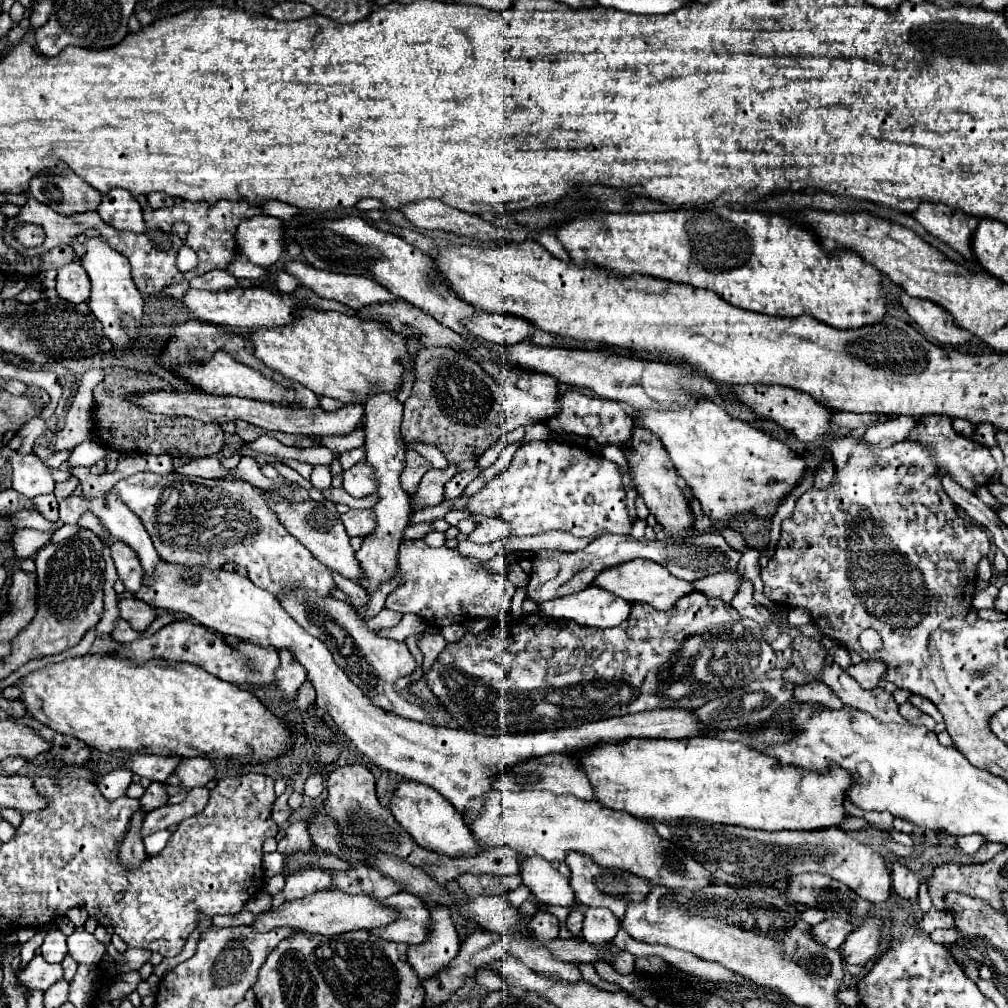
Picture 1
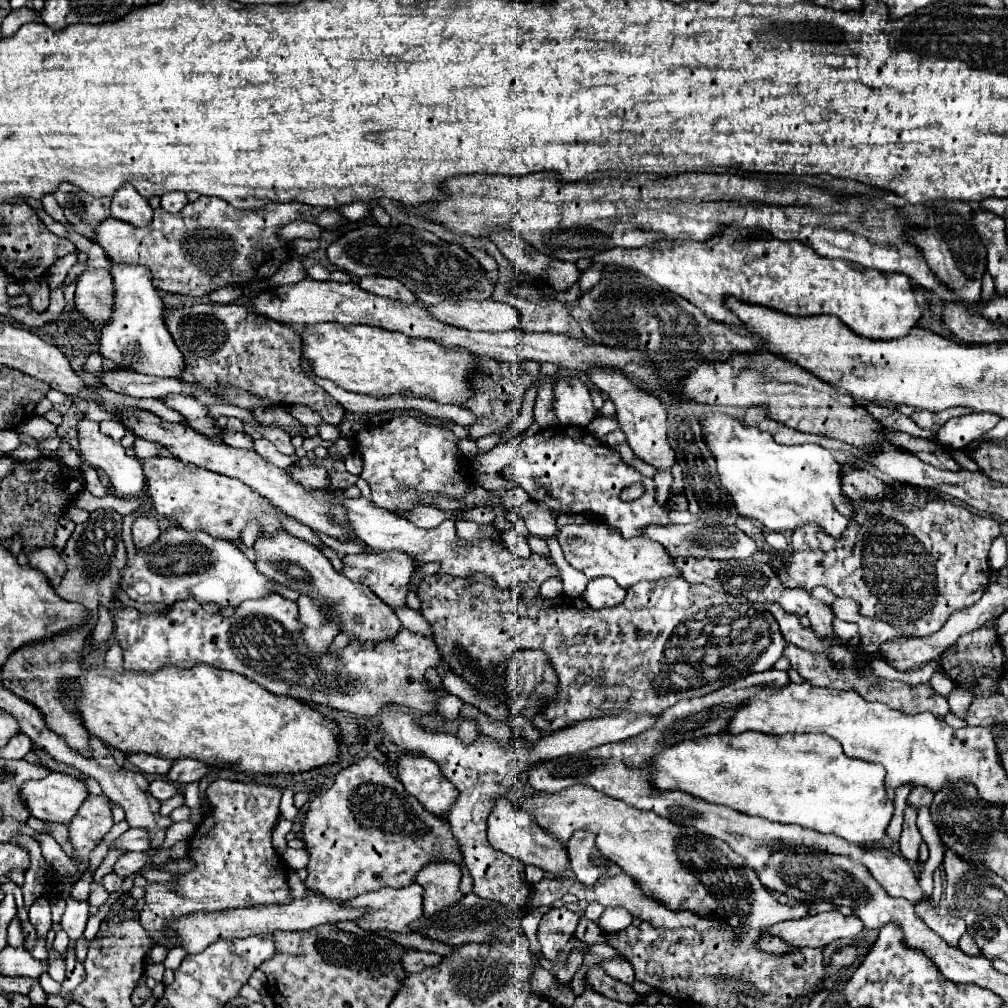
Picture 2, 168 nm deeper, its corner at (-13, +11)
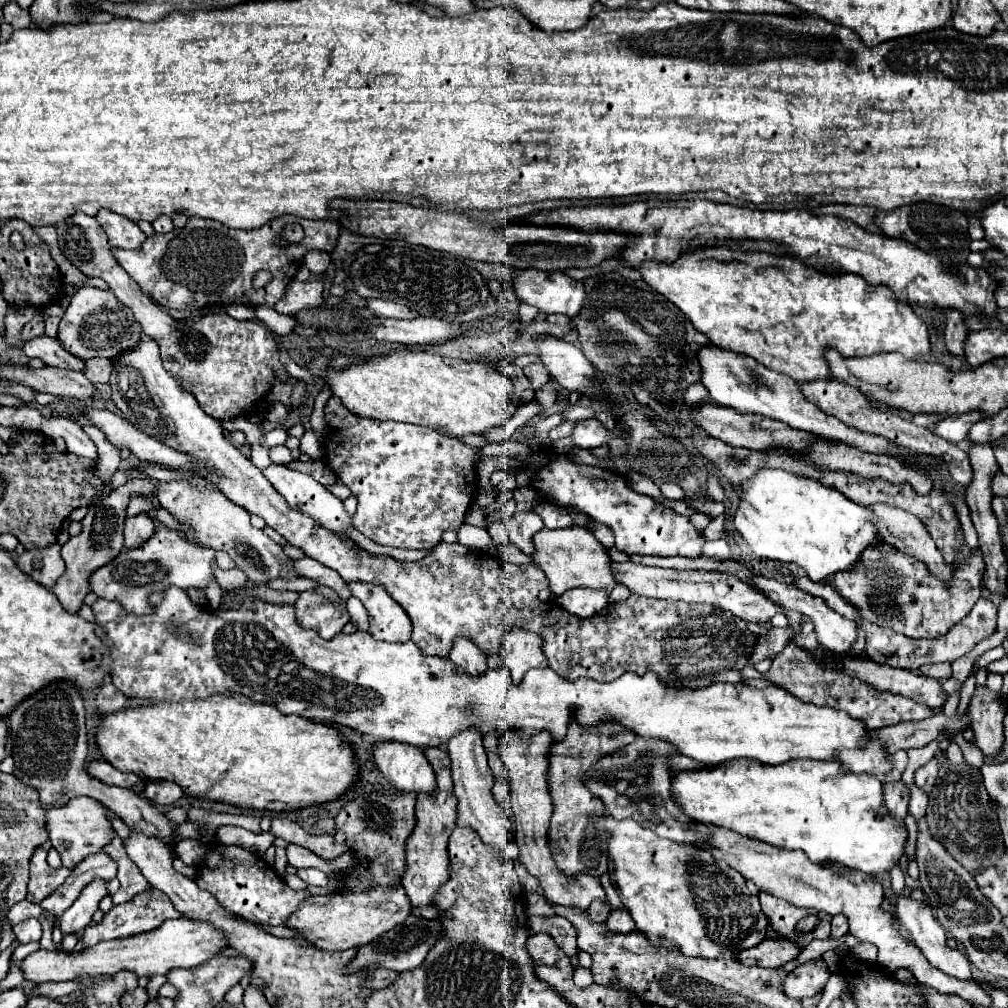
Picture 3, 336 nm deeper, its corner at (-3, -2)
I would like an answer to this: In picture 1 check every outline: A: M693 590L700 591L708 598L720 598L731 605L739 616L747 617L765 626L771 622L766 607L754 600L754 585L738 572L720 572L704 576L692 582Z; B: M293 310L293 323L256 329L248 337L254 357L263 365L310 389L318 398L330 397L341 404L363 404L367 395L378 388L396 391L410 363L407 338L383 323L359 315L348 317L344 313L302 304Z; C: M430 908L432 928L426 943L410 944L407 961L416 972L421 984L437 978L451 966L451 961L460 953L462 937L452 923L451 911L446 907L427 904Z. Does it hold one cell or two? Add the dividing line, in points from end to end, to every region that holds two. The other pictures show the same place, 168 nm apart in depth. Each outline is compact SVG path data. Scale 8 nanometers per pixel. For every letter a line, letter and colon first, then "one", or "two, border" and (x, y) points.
A: two, border (741, 576), (738, 581), (738, 590), (729, 603)
B: one
C: one

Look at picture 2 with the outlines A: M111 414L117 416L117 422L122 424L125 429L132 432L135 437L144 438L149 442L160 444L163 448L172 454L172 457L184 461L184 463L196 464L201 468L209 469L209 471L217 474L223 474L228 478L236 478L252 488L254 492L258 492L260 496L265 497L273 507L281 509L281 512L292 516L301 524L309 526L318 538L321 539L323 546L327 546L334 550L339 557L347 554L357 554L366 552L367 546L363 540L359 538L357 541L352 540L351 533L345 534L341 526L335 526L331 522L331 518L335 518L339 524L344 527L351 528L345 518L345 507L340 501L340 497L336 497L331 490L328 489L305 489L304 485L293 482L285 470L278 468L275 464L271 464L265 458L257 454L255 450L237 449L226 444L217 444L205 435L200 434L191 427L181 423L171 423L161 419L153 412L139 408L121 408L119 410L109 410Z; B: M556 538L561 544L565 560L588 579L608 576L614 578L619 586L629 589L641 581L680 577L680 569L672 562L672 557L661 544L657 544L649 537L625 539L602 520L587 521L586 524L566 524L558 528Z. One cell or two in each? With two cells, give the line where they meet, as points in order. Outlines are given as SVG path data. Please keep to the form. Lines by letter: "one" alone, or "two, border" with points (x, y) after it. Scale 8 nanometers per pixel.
A: two, border (314, 531), (322, 531), (341, 541), (351, 540)
B: one

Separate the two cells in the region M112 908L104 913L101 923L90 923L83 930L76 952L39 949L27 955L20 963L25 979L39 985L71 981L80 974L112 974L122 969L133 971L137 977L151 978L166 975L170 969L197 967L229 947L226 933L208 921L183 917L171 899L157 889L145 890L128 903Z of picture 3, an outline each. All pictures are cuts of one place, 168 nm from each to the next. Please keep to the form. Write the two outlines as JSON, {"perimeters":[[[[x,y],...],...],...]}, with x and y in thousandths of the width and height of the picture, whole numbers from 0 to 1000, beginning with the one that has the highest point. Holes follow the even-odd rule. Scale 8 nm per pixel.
{"perimeters":[[[[156,882],[144,883],[143,886],[134,888],[130,894],[122,897],[115,897],[112,902],[103,906],[100,916],[89,916],[78,929],[78,941],[93,940],[93,938],[100,937],[102,934],[123,933],[128,929],[138,926],[152,924],[158,921],[164,914],[180,910],[180,906],[171,898],[170,892],[164,886]]],[[[177,910],[168,912],[158,921],[144,926],[128,929],[123,933],[102,934],[93,940],[77,941],[66,944],[63,940],[55,943],[39,941],[27,947],[20,960],[25,971],[39,977],[46,974],[65,974],[77,971],[79,966],[111,966],[115,962],[129,962],[136,969],[165,967],[169,961],[191,960],[210,949],[217,948],[221,941],[227,939],[227,935],[219,922],[206,914]]]]}

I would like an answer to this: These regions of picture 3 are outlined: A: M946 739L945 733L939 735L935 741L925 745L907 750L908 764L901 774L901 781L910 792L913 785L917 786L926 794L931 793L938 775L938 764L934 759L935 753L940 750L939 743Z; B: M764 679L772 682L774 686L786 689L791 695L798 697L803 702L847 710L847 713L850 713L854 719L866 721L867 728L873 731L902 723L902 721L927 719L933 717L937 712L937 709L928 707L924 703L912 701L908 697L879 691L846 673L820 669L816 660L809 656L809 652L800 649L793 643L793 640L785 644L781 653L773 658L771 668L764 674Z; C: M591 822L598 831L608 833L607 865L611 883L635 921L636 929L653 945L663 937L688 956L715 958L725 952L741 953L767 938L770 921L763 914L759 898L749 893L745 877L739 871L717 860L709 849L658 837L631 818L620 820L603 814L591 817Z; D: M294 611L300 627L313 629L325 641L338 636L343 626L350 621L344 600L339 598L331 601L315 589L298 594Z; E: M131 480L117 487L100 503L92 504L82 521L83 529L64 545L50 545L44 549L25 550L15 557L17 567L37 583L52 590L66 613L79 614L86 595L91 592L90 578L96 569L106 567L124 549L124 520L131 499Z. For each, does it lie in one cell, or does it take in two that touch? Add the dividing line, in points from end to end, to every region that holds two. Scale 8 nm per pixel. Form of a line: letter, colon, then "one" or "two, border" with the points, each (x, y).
A: two, border (933, 759), (931, 758), (925, 762), (914, 773), (914, 784)
B: one
C: one
D: one
E: two, border (62, 545), (60, 553), (65, 570), (51, 587), (52, 589)

